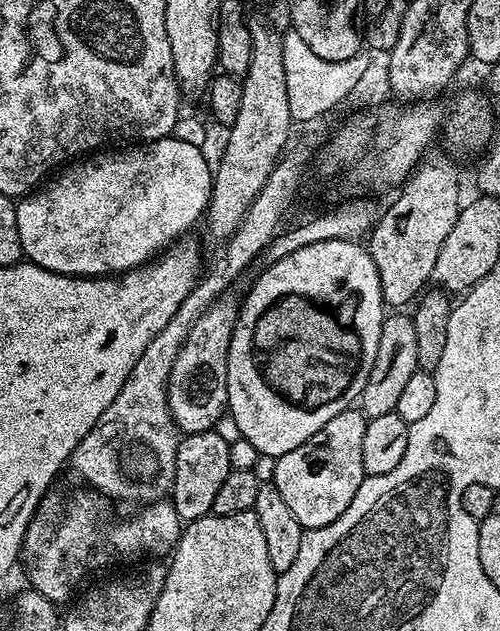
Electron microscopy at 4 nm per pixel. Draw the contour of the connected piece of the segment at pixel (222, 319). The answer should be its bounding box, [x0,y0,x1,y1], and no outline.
[167,292,241,434]

